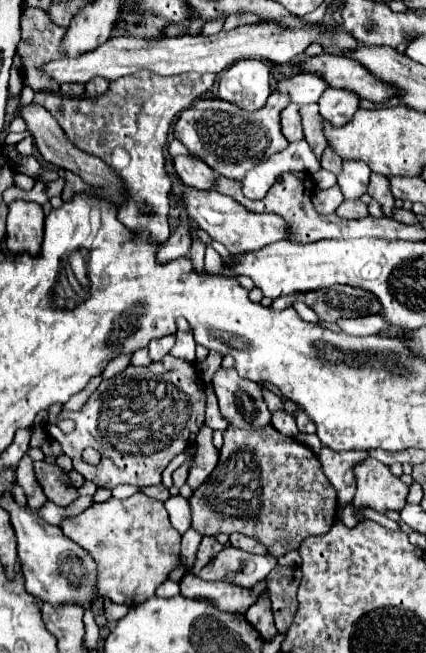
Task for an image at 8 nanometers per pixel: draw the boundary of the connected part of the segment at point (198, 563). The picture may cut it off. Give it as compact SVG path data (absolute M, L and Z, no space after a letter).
M203 537L199 551L197 551L197 559L193 563L193 575L197 575L215 557L215 553L219 553L221 549L223 549L223 545L219 545L213 537Z

